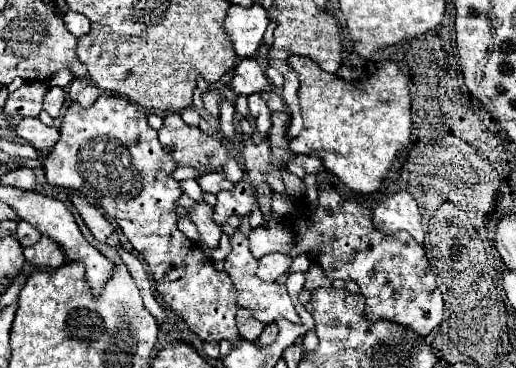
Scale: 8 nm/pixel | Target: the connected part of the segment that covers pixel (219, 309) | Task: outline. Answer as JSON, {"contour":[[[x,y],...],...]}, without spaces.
{"contour":[[[98,97],[98,101],[84,109],[78,103],[72,103],[62,119],[60,141],[56,143],[50,157],[44,163],[46,179],[52,185],[74,189],[94,199],[96,205],[104,209],[104,213],[118,223],[122,233],[128,237],[132,247],[144,257],[148,263],[152,277],[156,281],[156,291],[162,301],[186,321],[186,325],[204,341],[230,341],[236,345],[240,341],[236,329],[236,291],[226,271],[216,271],[212,261],[204,255],[204,251],[192,243],[184,233],[178,231],[176,221],[176,199],[182,195],[178,181],[170,177],[176,169],[176,161],[162,149],[158,141],[158,131],[150,129],[146,123],[146,113],[138,109],[138,105],[122,99],[122,97]]]}

